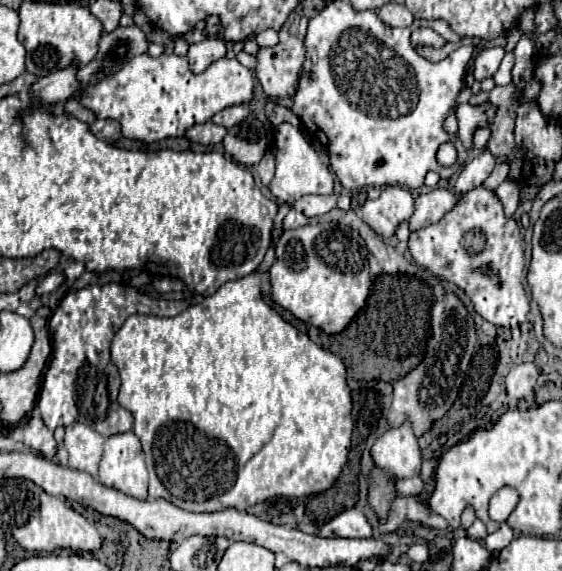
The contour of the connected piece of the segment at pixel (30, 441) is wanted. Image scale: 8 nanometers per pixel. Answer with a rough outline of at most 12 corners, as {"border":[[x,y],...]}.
{"border":[[33,416],[25,424],[25,446],[55,458],[53,432]]}

